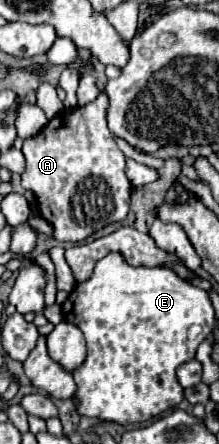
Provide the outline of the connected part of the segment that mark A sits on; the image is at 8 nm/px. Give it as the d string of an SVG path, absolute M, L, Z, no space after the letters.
M101 92L95 102L79 106L75 110L63 110L59 116L47 122L47 126L25 140L25 172L21 174L21 186L31 190L37 198L39 214L53 226L53 236L59 242L83 242L93 232L107 224L121 222L129 212L129 180L125 176L125 156L113 142L113 134L105 120L107 96Z

